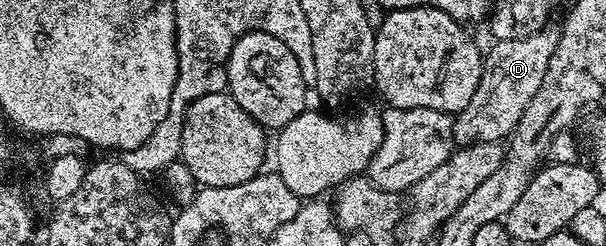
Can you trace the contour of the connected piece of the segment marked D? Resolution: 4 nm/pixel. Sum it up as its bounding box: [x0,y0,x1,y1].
[453,23,560,146]

